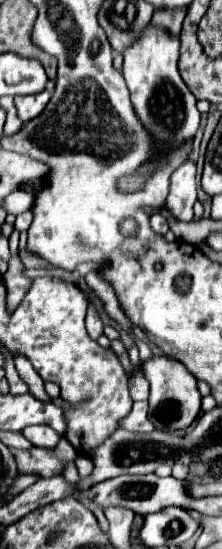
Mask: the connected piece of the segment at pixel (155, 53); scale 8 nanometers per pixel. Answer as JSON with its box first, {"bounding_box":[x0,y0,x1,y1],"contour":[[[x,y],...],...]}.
{"bounding_box":[117,25,199,193],"contour":[[[149,25],[147,33],[141,35],[141,39],[133,43],[123,53],[123,57],[125,57],[123,77],[131,93],[135,115],[141,121],[143,129],[151,133],[151,141],[153,141],[153,157],[147,163],[143,163],[137,173],[117,179],[117,189],[121,193],[137,193],[145,187],[145,181],[151,177],[155,169],[167,165],[167,157],[171,151],[177,151],[193,141],[199,129],[199,111],[195,105],[195,97],[191,95],[191,91],[187,89],[187,85],[183,83],[177,71],[179,39],[171,37],[163,29]]]}

